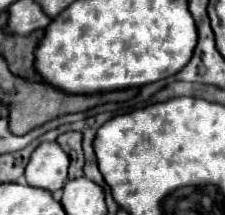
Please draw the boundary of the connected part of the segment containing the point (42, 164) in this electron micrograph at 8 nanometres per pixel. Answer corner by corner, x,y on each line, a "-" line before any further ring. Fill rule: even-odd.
42,142
30,156
26,166
26,182
28,186
56,192
68,178
68,164
70,158
58,142

